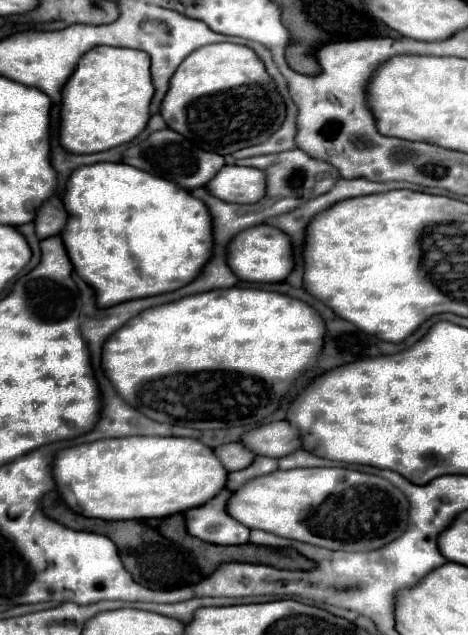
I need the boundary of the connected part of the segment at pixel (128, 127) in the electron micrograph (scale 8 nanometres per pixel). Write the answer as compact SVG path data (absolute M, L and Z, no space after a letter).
M98 46L84 54L62 88L60 144L74 154L102 152L130 142L150 118L148 106L154 96L148 54L128 48Z

